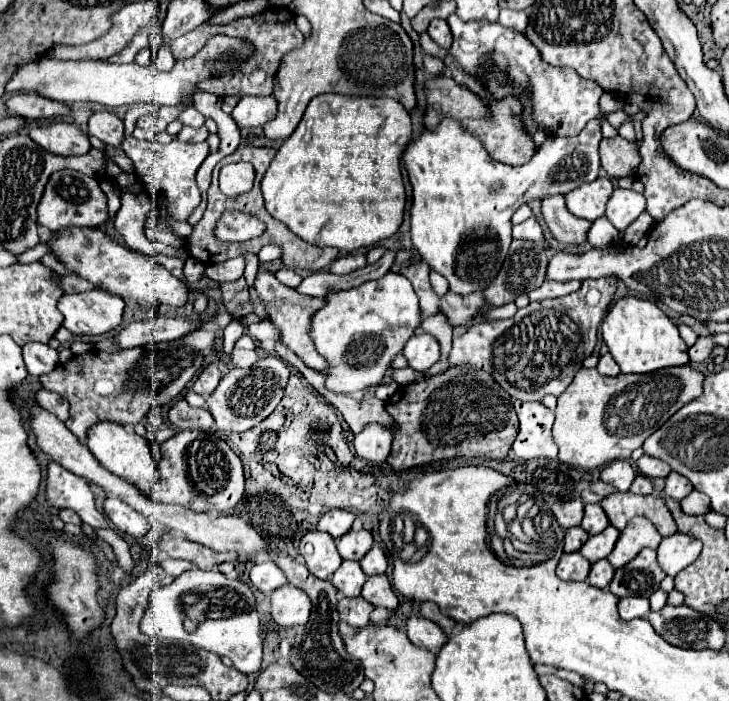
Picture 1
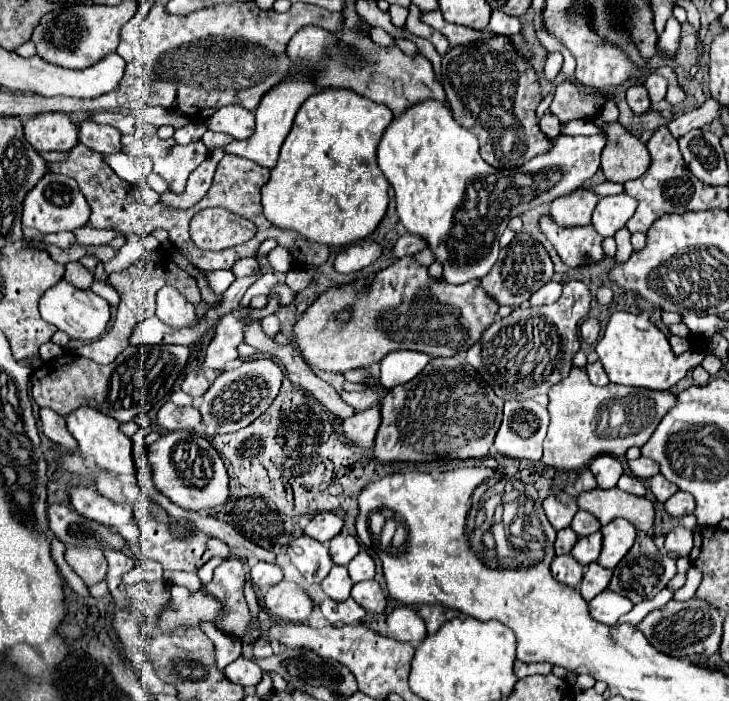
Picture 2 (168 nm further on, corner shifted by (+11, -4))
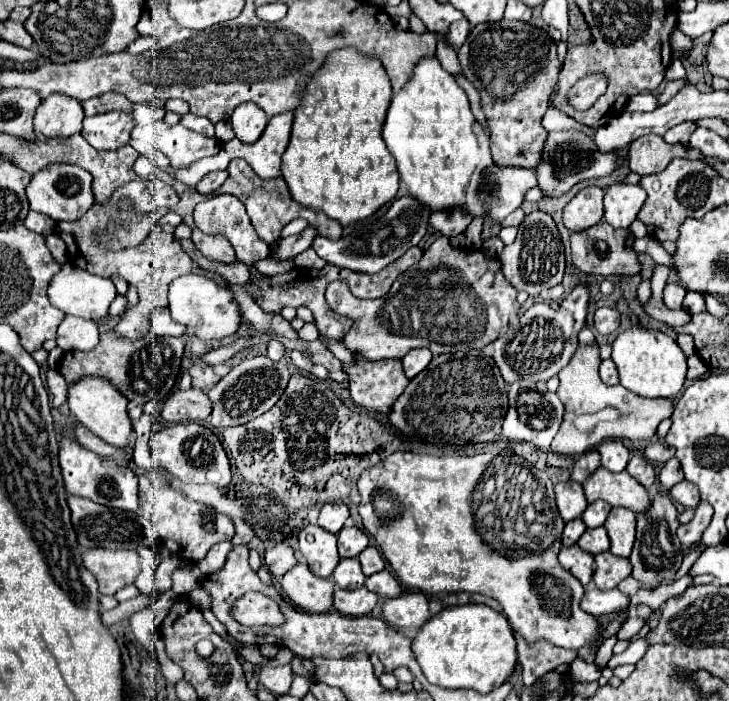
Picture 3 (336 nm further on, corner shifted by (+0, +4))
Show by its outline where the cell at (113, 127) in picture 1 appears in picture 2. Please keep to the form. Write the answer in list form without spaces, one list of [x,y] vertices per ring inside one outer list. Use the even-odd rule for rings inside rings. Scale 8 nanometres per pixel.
[[[92,119],[80,123],[80,133],[78,133],[80,143],[98,153],[118,153],[122,147],[120,137],[122,137],[120,131],[110,125],[100,125],[94,123]]]

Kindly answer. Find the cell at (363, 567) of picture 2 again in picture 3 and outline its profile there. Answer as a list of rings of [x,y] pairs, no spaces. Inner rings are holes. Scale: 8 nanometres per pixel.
[[[369,545],[369,547],[359,555],[359,561],[361,561],[363,573],[365,573],[367,577],[385,569],[385,561],[383,561],[381,553],[377,551],[377,547],[371,547],[371,545]]]

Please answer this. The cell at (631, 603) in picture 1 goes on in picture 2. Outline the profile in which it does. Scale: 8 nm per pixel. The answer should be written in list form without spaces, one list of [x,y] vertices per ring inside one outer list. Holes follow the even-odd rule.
[[[610,589],[602,591],[590,601],[590,615],[604,625],[616,625],[618,619],[626,615],[630,609],[632,609],[632,601],[612,593]]]

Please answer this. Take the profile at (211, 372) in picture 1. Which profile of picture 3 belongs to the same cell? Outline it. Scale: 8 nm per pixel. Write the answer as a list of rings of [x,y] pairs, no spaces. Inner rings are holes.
[[[197,361],[191,369],[189,369],[191,377],[193,377],[193,387],[195,389],[201,389],[201,391],[207,391],[211,389],[213,385],[217,385],[219,377],[213,373],[213,367],[203,363],[203,361]]]

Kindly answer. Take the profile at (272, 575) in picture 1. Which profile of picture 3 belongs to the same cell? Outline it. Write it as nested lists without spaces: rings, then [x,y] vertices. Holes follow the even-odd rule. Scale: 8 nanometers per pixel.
[[[275,545],[265,551],[265,565],[275,579],[281,579],[291,567],[297,565],[297,555],[289,545]]]

